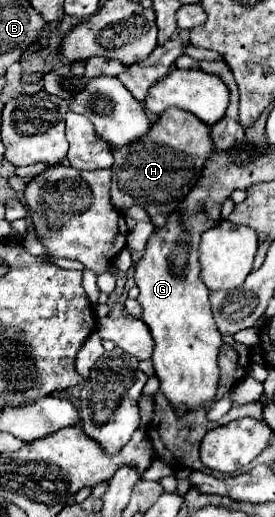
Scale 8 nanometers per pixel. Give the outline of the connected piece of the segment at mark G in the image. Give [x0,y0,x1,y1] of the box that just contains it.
[135,211,223,411]

